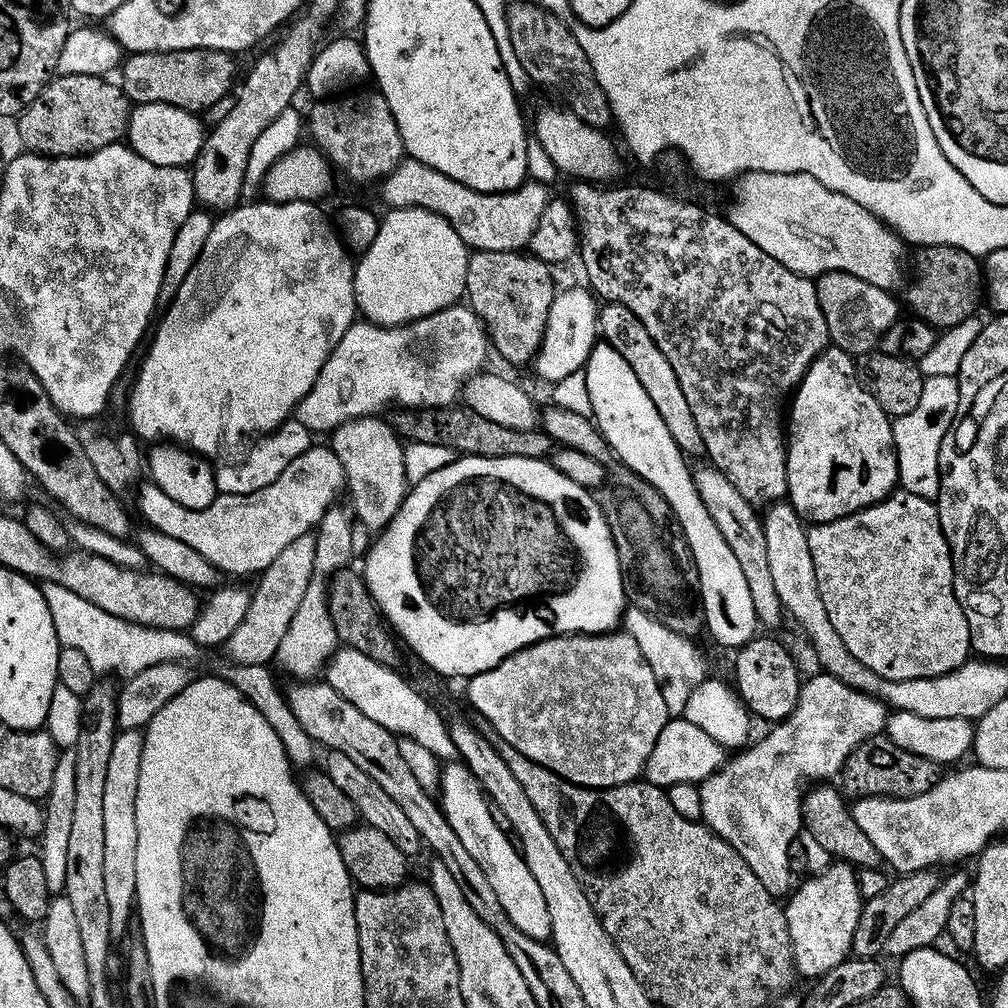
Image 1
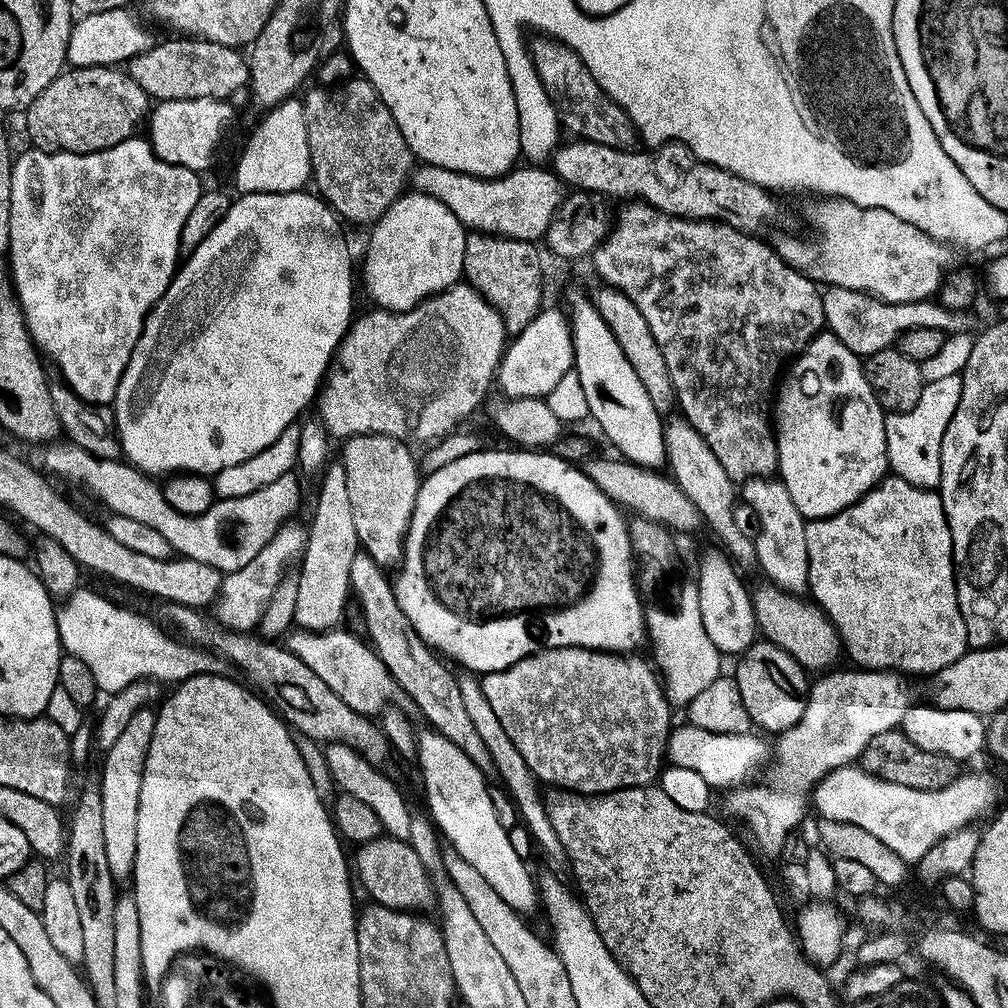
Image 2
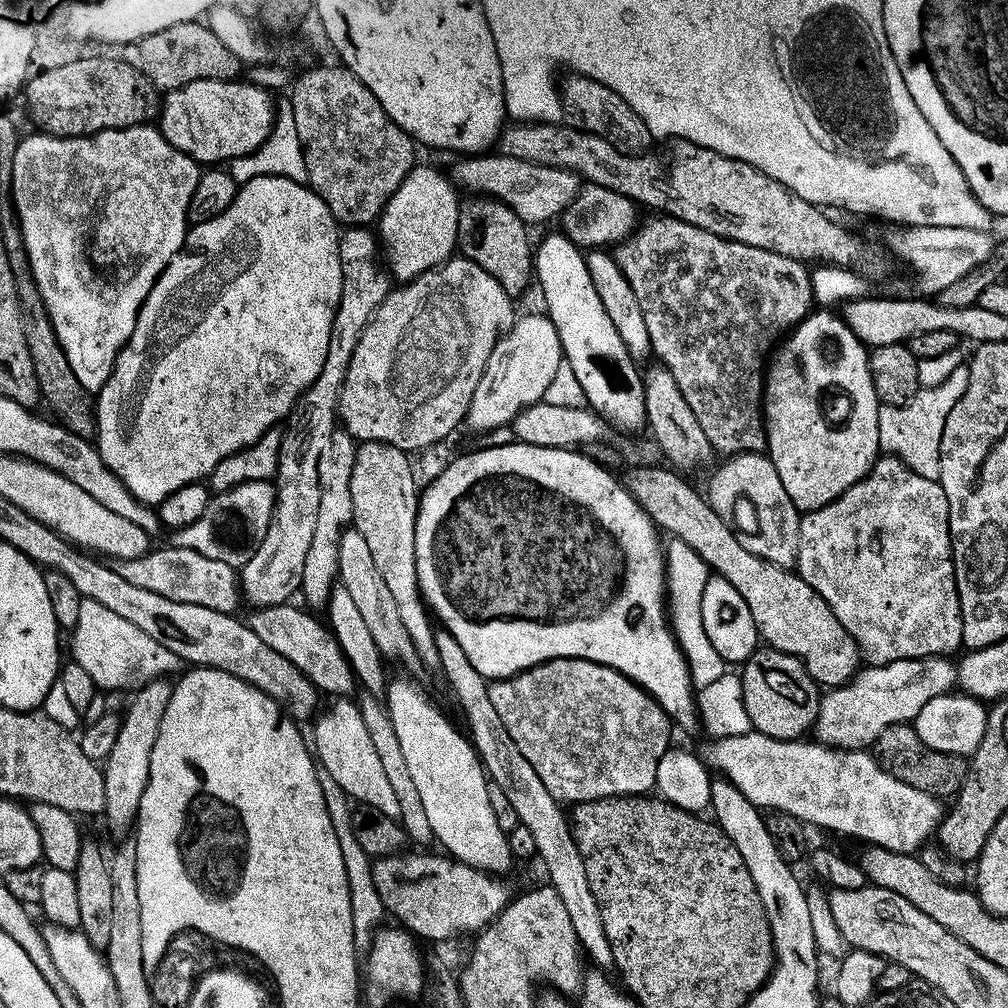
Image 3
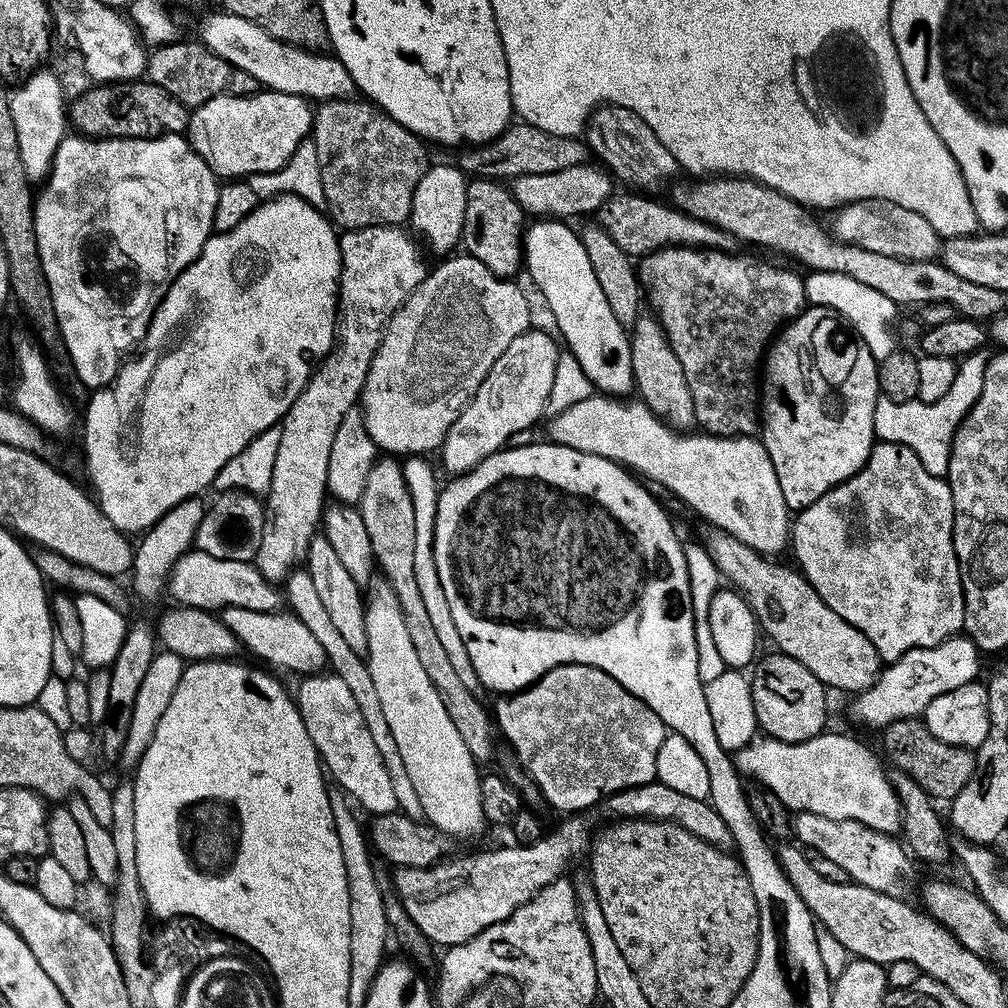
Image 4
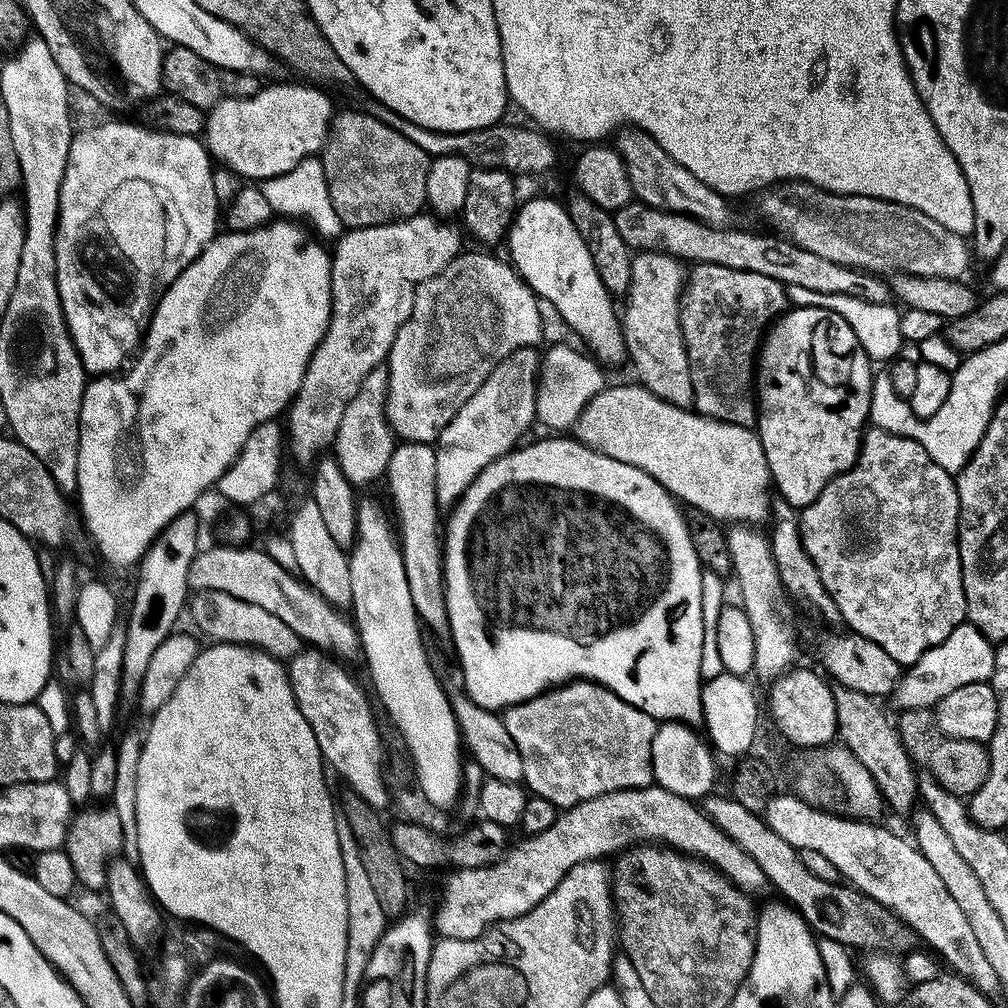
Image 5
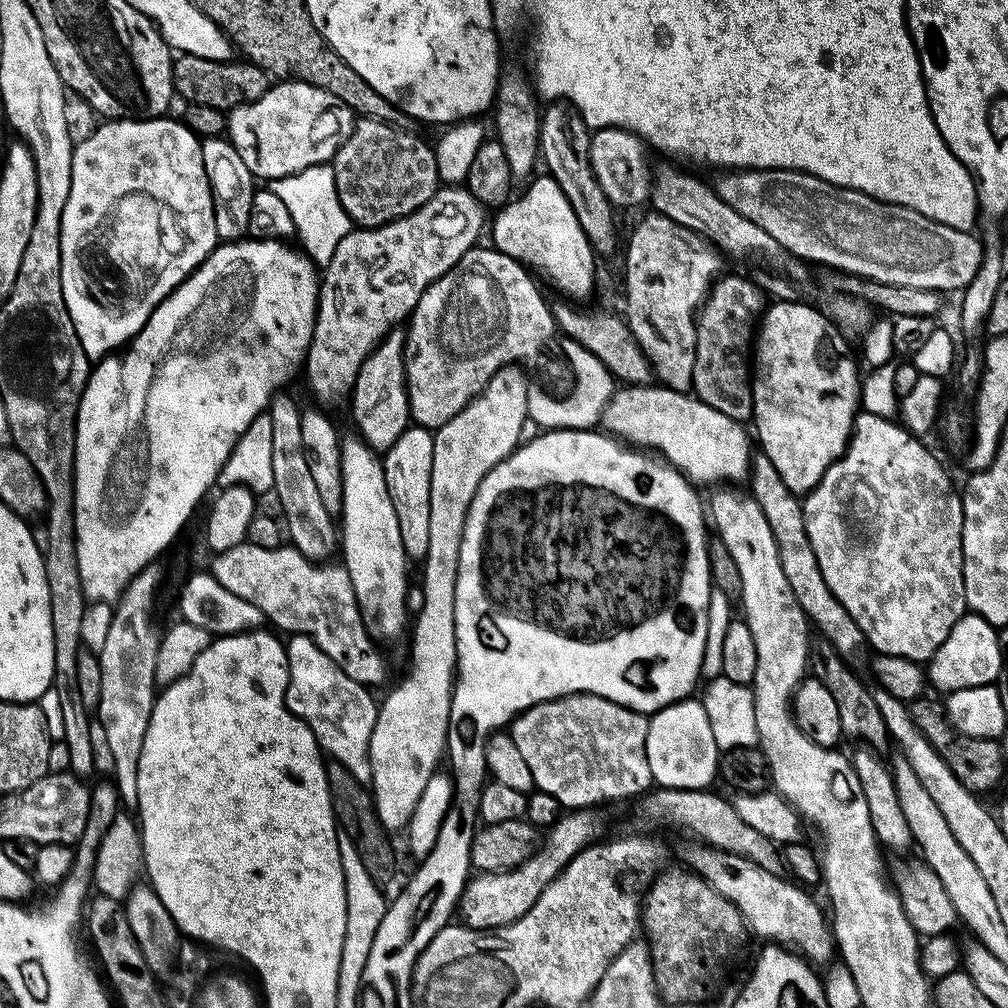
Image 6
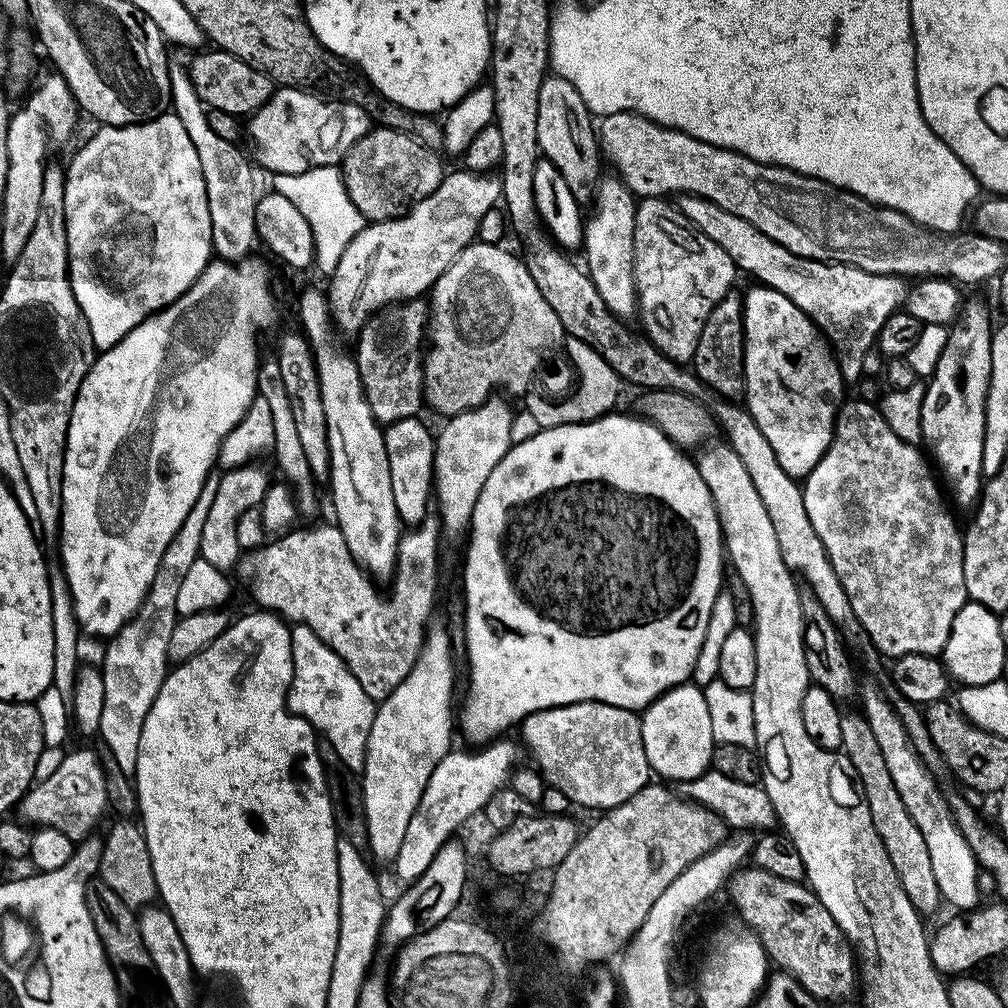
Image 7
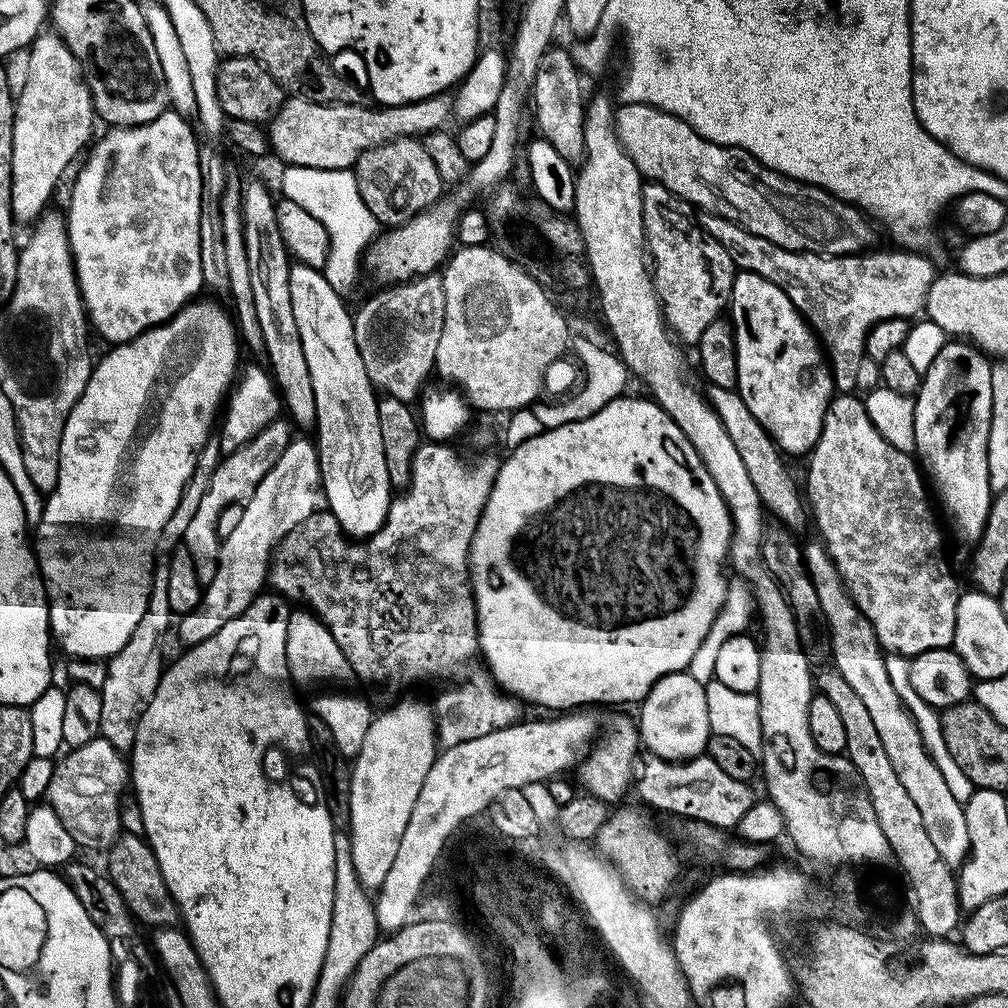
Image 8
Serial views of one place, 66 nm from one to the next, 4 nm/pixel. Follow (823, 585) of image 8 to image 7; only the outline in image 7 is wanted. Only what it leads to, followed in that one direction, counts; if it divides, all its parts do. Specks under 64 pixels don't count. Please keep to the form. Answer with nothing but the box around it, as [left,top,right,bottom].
[862,687,981,910]

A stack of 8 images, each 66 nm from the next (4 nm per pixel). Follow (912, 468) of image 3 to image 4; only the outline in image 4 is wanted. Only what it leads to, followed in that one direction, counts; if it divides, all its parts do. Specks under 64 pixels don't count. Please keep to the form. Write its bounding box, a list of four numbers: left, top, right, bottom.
[872,354,986,478]

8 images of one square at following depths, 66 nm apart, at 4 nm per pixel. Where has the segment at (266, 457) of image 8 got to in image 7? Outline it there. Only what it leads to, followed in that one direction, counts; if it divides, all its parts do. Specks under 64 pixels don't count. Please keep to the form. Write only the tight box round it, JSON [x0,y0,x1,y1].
[199,463,270,570]

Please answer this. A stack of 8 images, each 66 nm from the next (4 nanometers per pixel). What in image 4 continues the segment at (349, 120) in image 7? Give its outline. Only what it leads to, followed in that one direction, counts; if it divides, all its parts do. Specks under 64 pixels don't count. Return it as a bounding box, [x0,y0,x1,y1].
[186,90,314,178]

